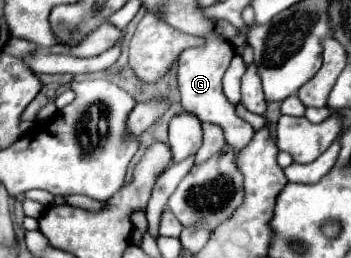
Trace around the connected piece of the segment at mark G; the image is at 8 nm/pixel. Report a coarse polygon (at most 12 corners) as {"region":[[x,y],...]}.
{"region":[[214,30],[178,58],[182,108],[242,150],[254,128],[222,92],[234,46]]}

